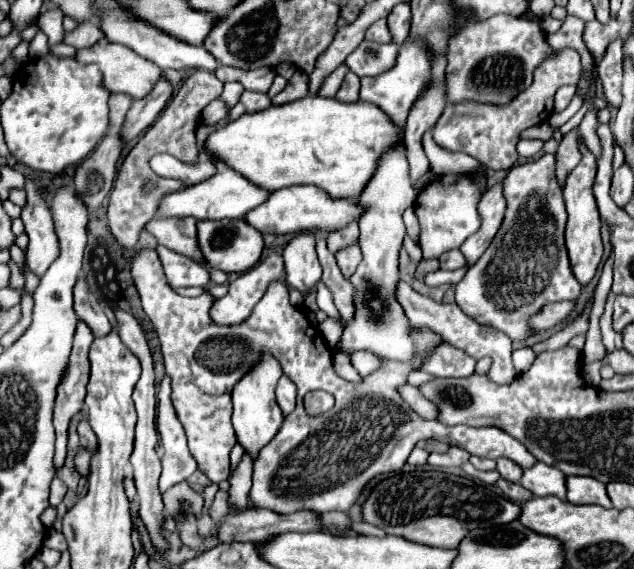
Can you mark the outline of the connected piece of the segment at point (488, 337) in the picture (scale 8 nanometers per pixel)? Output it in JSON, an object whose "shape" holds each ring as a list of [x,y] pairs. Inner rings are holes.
{"shape":[[[406,282],[398,284],[398,300],[400,300],[402,308],[406,310],[406,316],[410,318],[412,326],[416,326],[416,328],[428,328],[428,330],[436,332],[442,340],[446,340],[448,344],[464,350],[468,356],[472,356],[476,360],[484,358],[484,356],[490,356],[493,362],[491,369],[487,373],[487,377],[490,380],[494,380],[496,384],[510,384],[516,378],[516,370],[514,370],[514,364],[512,364],[512,340],[506,334],[502,334],[500,330],[476,324],[456,304],[434,302],[428,296],[418,294]]]}

